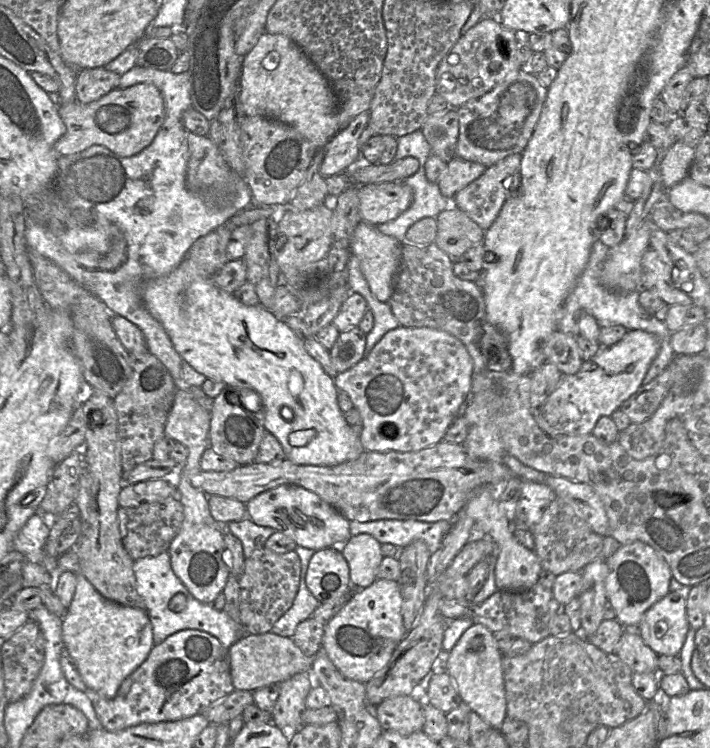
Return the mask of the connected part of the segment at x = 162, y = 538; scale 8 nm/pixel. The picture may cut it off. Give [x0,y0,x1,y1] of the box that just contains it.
[117,498,184,561]

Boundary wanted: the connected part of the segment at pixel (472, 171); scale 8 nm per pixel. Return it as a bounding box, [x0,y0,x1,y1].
[438,157,487,199]

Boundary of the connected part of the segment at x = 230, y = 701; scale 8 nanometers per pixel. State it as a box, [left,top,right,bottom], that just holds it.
[201,689,254,724]

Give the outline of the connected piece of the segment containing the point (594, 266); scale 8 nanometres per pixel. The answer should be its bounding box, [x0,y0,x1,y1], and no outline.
[558,239,674,384]

